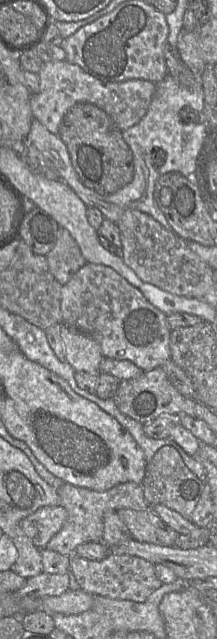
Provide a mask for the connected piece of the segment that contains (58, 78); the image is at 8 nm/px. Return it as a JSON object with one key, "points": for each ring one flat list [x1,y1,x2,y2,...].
{"points":[[66,60,44,63,38,76,39,92,32,94,30,99,32,114,53,134,59,134,63,116,79,102,91,103,101,108,117,128,124,131,137,124,145,116,156,87,156,83,143,79,102,82,86,73,78,65]]}

